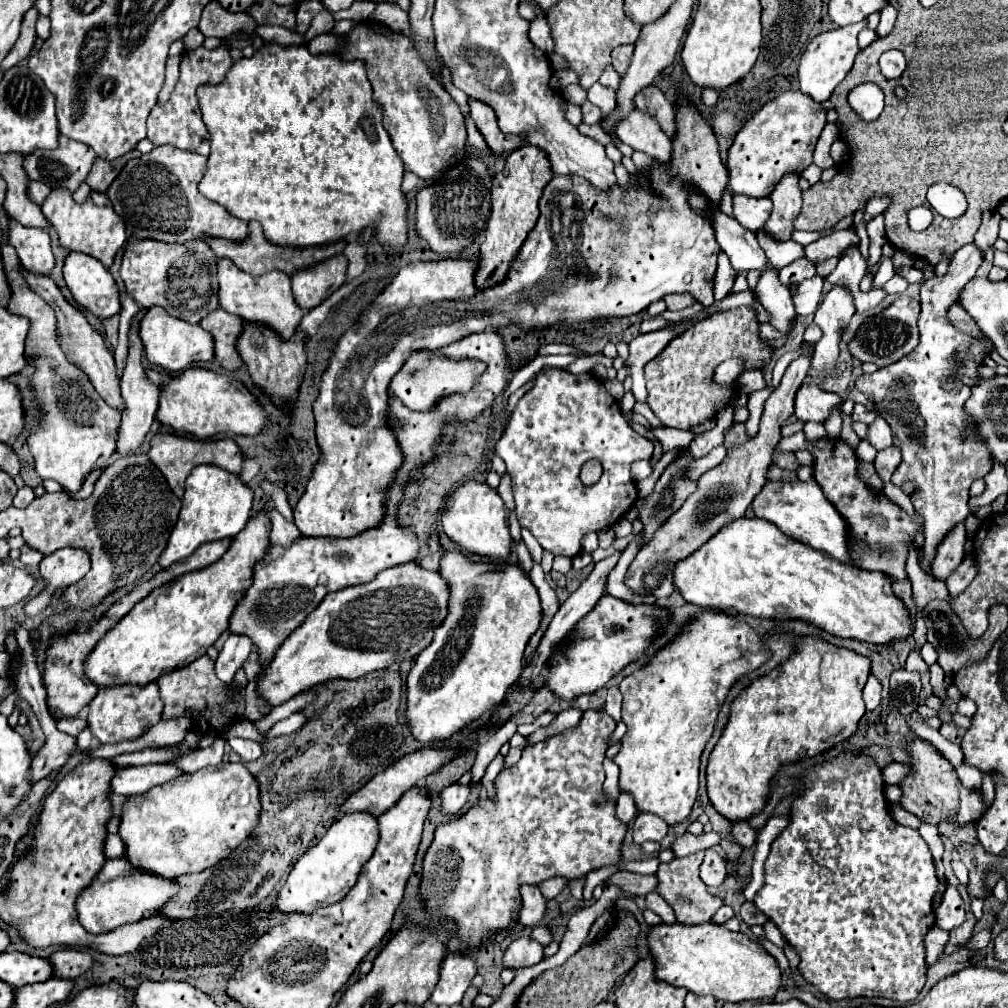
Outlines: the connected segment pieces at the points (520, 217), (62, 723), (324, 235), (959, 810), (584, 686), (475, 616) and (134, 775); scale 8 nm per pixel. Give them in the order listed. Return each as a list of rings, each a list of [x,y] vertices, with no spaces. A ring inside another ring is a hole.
[[[525,144],[523,148],[511,152],[505,160],[505,168],[495,174],[491,198],[493,198],[493,212],[487,222],[485,242],[481,244],[479,264],[475,272],[475,286],[477,288],[491,288],[505,280],[511,262],[517,258],[527,234],[533,230],[539,218],[539,198],[545,184],[553,178],[551,166],[547,156],[541,148]]]
[[[63,718],[57,722],[57,728],[65,734],[71,734],[71,736],[77,736],[85,726],[87,726],[87,722],[79,720],[79,718]]]
[[[265,44],[261,50],[257,50],[251,58],[239,60],[231,70],[225,82],[219,86],[201,86],[199,92],[199,108],[203,114],[203,122],[211,134],[211,154],[207,162],[207,172],[199,184],[199,190],[209,200],[221,204],[231,216],[241,220],[259,220],[263,226],[263,234],[269,242],[277,246],[291,246],[291,248],[307,248],[307,246],[323,246],[339,240],[347,240],[345,236],[361,234],[367,226],[375,222],[377,240],[381,244],[389,246],[405,246],[407,244],[407,196],[401,190],[403,180],[403,162],[399,162],[399,156],[391,144],[389,134],[383,128],[383,116],[377,104],[371,96],[371,84],[367,80],[363,64],[337,60],[333,54],[321,54],[313,56],[305,46],[293,46],[293,48],[281,48],[277,44]]]
[[[909,738],[905,750],[909,754],[911,772],[899,782],[899,788],[903,790],[903,796],[899,800],[901,808],[915,814],[921,822],[927,824],[939,824],[951,818],[955,826],[967,826],[967,824],[975,824],[983,816],[987,804],[983,802],[981,790],[965,788],[957,778],[955,768],[935,746],[931,746],[921,738]]]
[[[609,594],[601,596],[595,608],[575,624],[573,638],[565,640],[563,648],[549,660],[545,686],[561,700],[573,700],[577,696],[599,690],[623,666],[645,654],[649,640],[655,636],[659,624],[667,620],[667,616],[669,610],[659,606],[633,606]]]
[[[443,552],[441,576],[449,580],[451,600],[449,616],[437,628],[433,644],[425,648],[407,674],[407,710],[405,722],[419,742],[449,740],[473,720],[493,710],[517,682],[523,668],[523,650],[541,622],[541,604],[529,576],[517,564],[475,564],[459,552]]]
[[[147,764],[147,766],[131,766],[117,770],[109,782],[109,790],[113,794],[135,796],[145,794],[149,788],[163,784],[181,776],[183,772],[173,764]]]

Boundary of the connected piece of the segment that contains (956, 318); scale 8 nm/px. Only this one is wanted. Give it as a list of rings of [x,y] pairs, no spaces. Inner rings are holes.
[[[953,304],[949,308],[949,320],[953,322],[953,326],[957,326],[959,330],[963,330],[965,334],[971,334],[973,338],[983,338],[979,326],[971,320],[971,316],[959,304]]]

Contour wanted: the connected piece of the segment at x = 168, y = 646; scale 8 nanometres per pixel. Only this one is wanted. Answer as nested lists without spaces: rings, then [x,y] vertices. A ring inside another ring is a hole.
[[[259,512],[233,538],[231,548],[225,552],[225,556],[219,562],[211,564],[211,568],[203,568],[203,570],[185,574],[185,576],[177,578],[171,586],[155,588],[125,618],[121,618],[121,622],[113,630],[109,630],[105,634],[105,638],[101,638],[97,642],[97,646],[93,648],[93,652],[87,656],[85,674],[89,676],[89,680],[99,688],[111,688],[117,684],[143,686],[143,684],[155,682],[165,672],[183,668],[183,666],[191,664],[193,660],[197,660],[199,656],[203,656],[207,652],[207,648],[213,646],[215,640],[221,636],[221,632],[227,630],[229,618],[231,618],[231,612],[233,612],[237,600],[243,596],[243,592],[253,582],[251,580],[253,564],[257,560],[261,560],[267,546],[269,546],[269,518],[265,516],[265,512]]]

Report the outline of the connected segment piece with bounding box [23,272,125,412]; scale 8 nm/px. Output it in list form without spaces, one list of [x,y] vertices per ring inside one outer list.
[[[23,272],[23,276],[25,276],[27,284],[29,284],[39,296],[43,296],[43,298],[49,302],[49,306],[55,310],[55,314],[57,314],[57,328],[59,328],[59,332],[61,332],[61,346],[65,348],[65,354],[69,356],[69,360],[73,360],[79,368],[83,368],[83,370],[87,372],[87,376],[89,376],[89,380],[93,382],[95,390],[103,396],[103,400],[105,400],[111,408],[123,412],[123,410],[125,410],[125,404],[123,404],[121,392],[119,392],[119,374],[117,374],[117,368],[115,368],[113,352],[105,346],[101,334],[91,328],[91,324],[89,324],[87,318],[81,314],[81,310],[77,310],[75,306],[71,306],[71,304],[65,300],[65,296],[61,294],[61,290],[57,288],[57,284],[55,284],[49,276],[33,276],[31,272]]]

